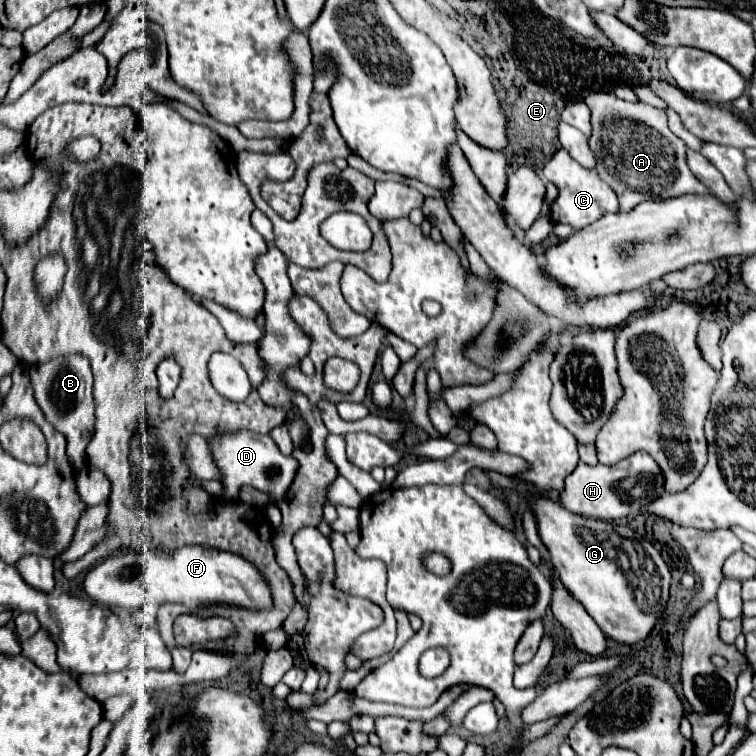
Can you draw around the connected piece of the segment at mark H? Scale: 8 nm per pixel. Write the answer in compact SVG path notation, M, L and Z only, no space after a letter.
M635 451L627 459L621 459L615 465L585 465L579 463L575 471L565 479L565 489L559 495L559 503L579 515L615 521L641 511L641 507L649 505L655 497L665 493L663 473L659 465L645 451Z

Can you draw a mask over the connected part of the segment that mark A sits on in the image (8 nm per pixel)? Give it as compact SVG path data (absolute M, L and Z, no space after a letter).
M591 93L585 103L591 109L593 135L589 145L597 155L597 173L617 193L621 211L631 211L645 199L659 201L687 193L707 195L707 187L687 167L685 143L671 133L665 111L647 103L633 105L609 93Z

